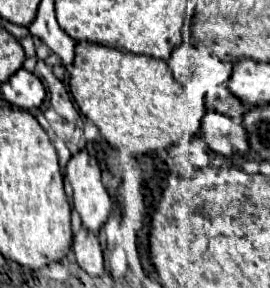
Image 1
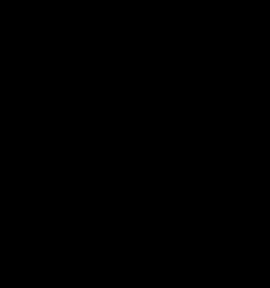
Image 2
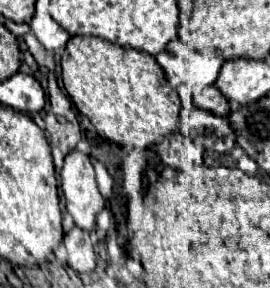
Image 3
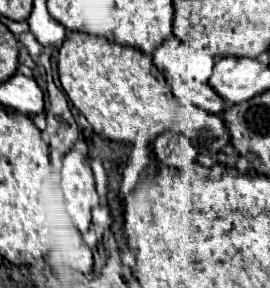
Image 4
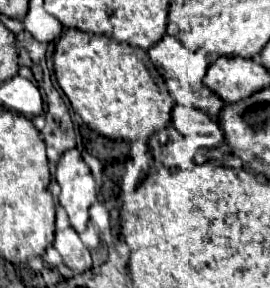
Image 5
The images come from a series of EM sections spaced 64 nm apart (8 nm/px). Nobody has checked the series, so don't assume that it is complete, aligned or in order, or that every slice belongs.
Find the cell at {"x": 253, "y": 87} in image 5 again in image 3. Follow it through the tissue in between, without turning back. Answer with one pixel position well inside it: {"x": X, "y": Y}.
{"x": 245, "y": 82}

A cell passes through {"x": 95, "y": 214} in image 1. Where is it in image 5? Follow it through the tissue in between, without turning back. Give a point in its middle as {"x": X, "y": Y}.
{"x": 79, "y": 189}

